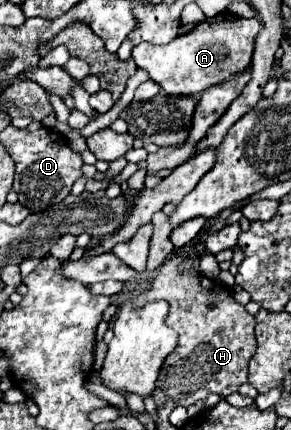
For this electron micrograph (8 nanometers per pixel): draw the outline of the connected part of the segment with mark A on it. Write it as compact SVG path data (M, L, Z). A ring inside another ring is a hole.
M225 16L221 20L205 20L165 46L153 46L149 42L137 44L133 48L133 60L137 68L145 70L167 94L197 98L205 88L221 84L249 68L259 30L261 22L257 18L245 20L239 16Z

